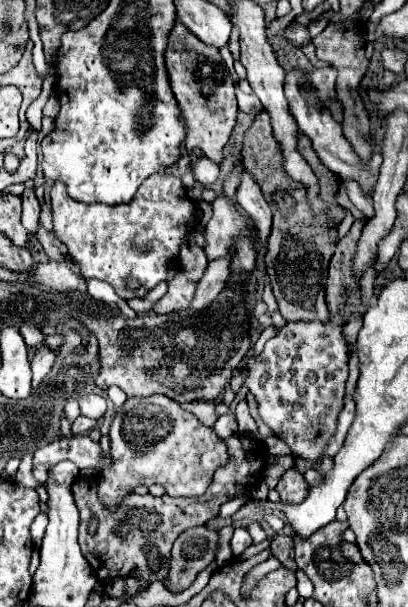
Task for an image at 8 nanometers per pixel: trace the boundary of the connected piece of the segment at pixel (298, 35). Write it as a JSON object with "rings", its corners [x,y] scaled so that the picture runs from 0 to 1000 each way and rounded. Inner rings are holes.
{"rings":[[[723,36],[713,40],[713,49],[703,53],[699,63],[703,63],[713,72],[723,72],[723,76],[748,76],[748,72],[762,66],[752,46],[738,43],[738,40],[723,40]]]}

